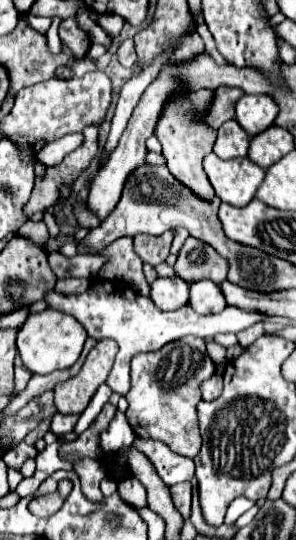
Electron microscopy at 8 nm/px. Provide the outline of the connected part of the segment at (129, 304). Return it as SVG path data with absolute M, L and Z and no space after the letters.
M105 281L105 283L93 283L85 293L81 295L59 295L55 291L47 293L45 301L49 307L73 315L87 331L89 337L111 337L119 345L119 353L115 359L115 365L109 373L109 387L119 393L127 395L131 387L131 377L129 377L129 363L135 353L141 351L155 351L163 347L169 341L177 341L187 335L197 335L203 339L213 339L217 333L239 333L247 329L249 325L265 319L261 313L245 313L237 307L225 307L221 313L215 315L197 315L189 305L177 309L177 311L161 311L157 309L149 297L135 295L133 299L121 297L121 287L119 283Z

